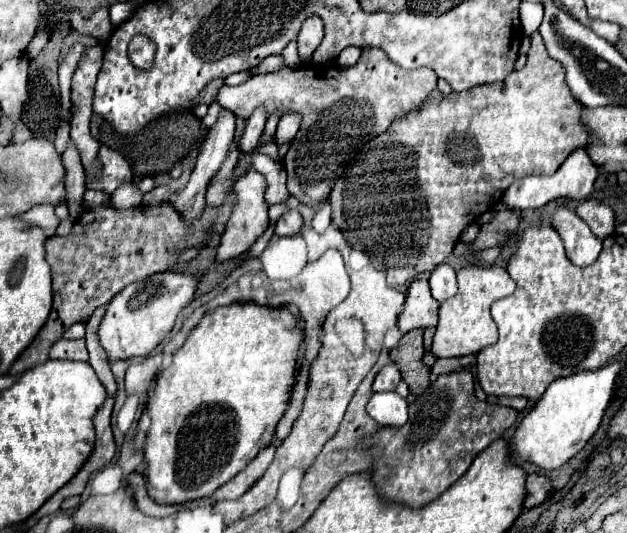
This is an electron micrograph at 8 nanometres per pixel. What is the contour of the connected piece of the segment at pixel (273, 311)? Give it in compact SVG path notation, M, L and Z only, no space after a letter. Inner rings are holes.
M232 303L216 307L200 319L186 343L174 353L172 365L158 373L148 393L146 409L152 425L144 447L144 459L148 463L146 487L154 501L186 503L190 499L208 497L242 471L260 449L270 445L276 425L290 403L302 339L300 321L288 307Z

